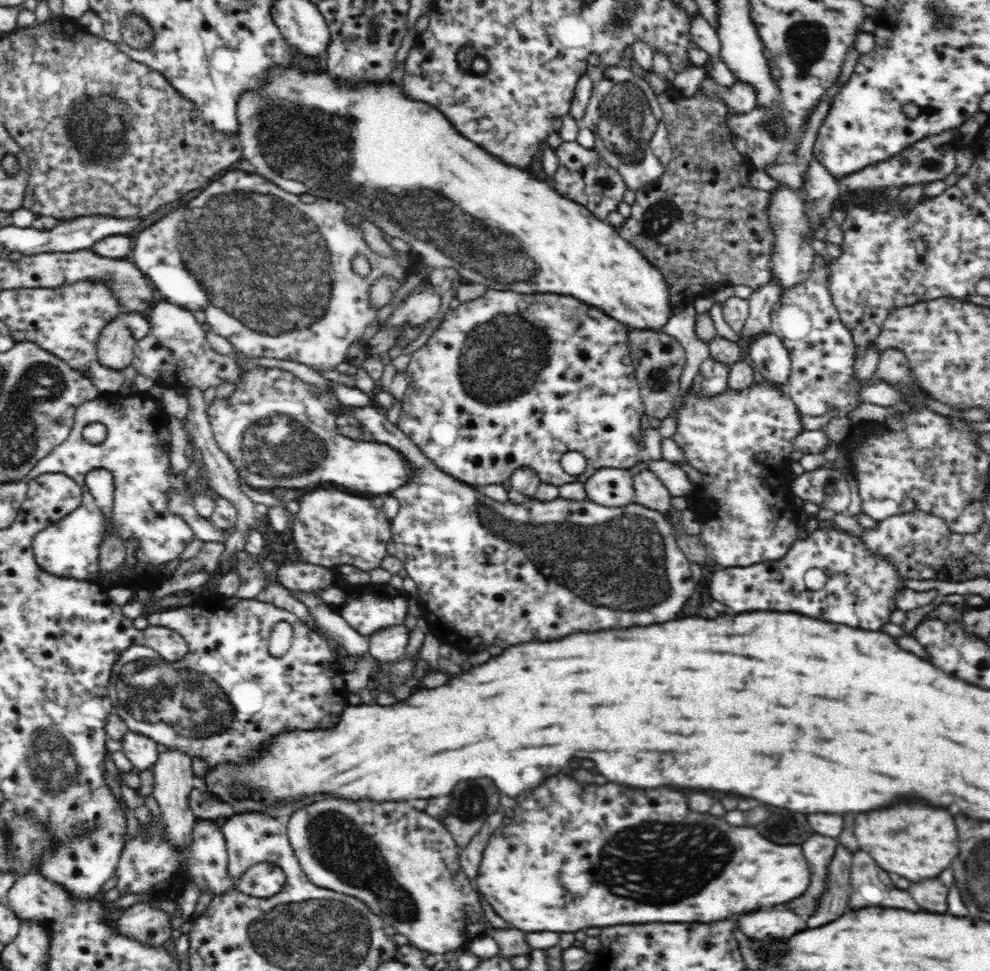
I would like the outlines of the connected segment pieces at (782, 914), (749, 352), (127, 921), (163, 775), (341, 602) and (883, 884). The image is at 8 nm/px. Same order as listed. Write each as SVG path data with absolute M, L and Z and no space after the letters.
M780 906L756 910L736 918L742 932L751 940L788 940L796 932L806 930L806 920Z
M760 334L745 348L745 356L754 366L758 377L774 385L784 385L791 373L788 349L778 336Z
M138 902L122 912L114 923L120 934L132 940L145 946L162 946L171 938L171 921L164 911L154 909L148 903Z
M168 749L166 753L159 754L158 762L153 768L154 784L152 796L157 800L162 819L166 826L166 836L176 849L184 850L194 843L193 828L197 817L188 806L188 794L196 786L194 773L192 772L192 759L188 755Z
M332 584L320 590L320 599L362 636L368 636L381 628L403 624L407 615L408 601L403 591L393 588L390 584L338 585Z
M856 852L850 868L852 896L850 908L868 908L868 906L884 906L884 908L906 908L910 912L920 912L916 902L910 898L906 890L898 890L892 884L888 872L876 866L876 862L866 852Z

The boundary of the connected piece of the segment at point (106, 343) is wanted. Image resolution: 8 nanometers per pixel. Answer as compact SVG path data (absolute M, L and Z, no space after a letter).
M123 312L104 326L97 344L97 360L102 366L114 370L124 370L132 364L137 343L130 329L121 321L122 315Z

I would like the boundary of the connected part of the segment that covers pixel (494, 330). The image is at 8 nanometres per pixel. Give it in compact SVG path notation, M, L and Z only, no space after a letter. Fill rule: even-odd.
M488 288L480 298L462 302L459 307L449 309L439 329L432 334L428 342L410 355L410 364L404 372L407 391L404 393L397 426L442 472L479 489L488 484L506 482L515 472L514 470L522 467L532 468L539 475L541 482L558 487L568 483L584 483L598 469L630 470L643 459L639 440L640 418L645 414L645 404L628 345L628 334L632 331L631 326L614 320L614 317L608 316L599 308L584 304L582 301L578 302L578 299L574 300L572 296L558 296L558 294L522 296L514 292L500 292ZM572 450L580 452L586 458L587 465L582 476L570 476L560 465L562 454Z

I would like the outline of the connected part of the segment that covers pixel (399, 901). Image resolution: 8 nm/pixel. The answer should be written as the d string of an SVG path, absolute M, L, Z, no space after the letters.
M322 800L294 812L287 833L294 854L312 884L356 896L422 952L459 953L468 940L486 937L494 930L482 910L482 897L473 881L462 872L456 851L458 846L451 832L426 812L414 809L412 802L376 804L372 800Z

